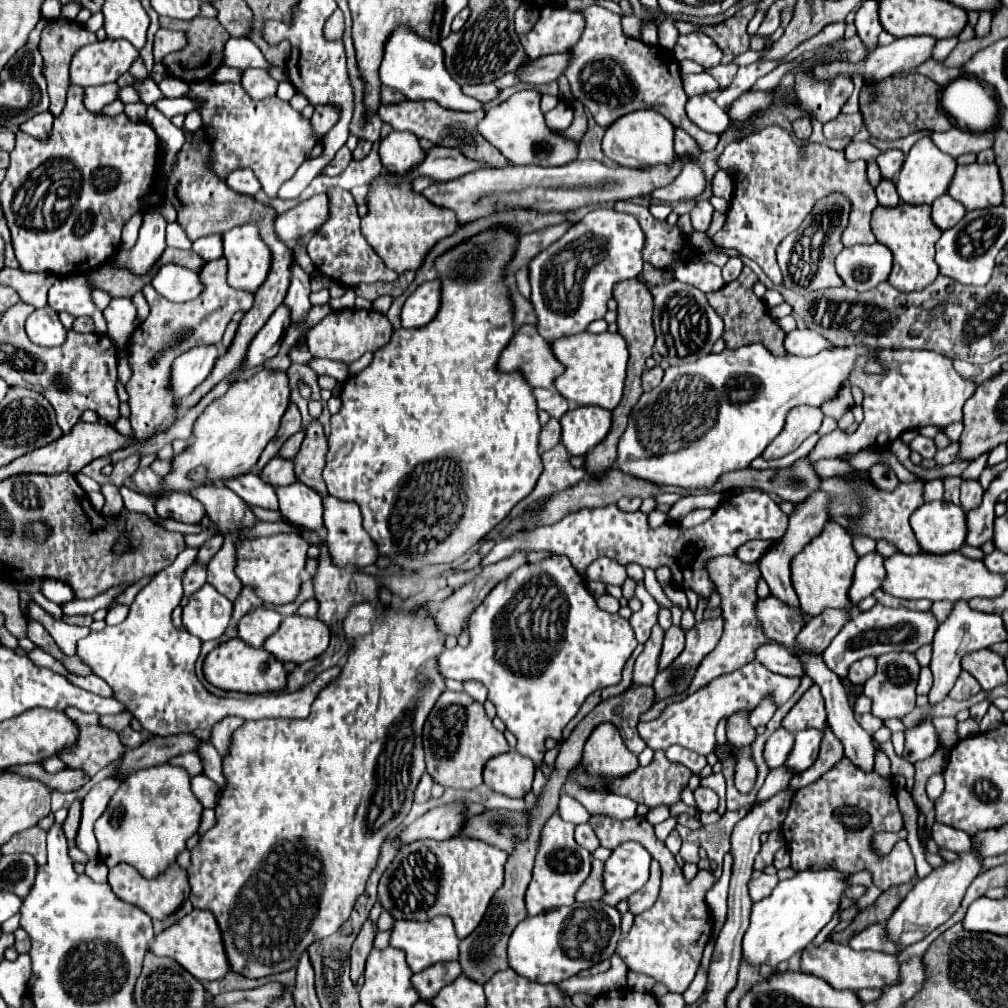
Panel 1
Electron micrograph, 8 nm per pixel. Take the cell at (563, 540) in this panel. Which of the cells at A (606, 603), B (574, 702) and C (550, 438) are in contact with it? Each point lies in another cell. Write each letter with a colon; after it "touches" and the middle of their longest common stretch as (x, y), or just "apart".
A: apart
B: touches (570, 562)
C: apart

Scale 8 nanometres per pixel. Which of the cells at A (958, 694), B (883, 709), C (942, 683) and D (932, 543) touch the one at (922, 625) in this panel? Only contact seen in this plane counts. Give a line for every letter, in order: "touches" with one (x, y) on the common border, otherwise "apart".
A: apart
B: touches (895, 650)
C: touches (934, 633)
D: apart

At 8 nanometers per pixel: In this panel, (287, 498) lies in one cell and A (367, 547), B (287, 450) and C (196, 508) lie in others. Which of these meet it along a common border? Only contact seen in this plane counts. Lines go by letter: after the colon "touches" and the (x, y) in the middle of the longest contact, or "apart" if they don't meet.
A: touches (323, 513)
B: apart
C: apart

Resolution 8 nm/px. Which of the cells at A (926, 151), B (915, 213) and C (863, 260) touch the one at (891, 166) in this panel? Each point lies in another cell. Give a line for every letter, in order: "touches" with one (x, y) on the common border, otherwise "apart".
A: touches (900, 167)
B: apart
C: apart

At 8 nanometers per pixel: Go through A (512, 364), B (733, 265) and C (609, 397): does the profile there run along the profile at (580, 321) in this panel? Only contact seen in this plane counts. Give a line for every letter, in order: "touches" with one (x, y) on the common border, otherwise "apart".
A: touches (542, 337)
B: apart
C: touches (568, 336)

